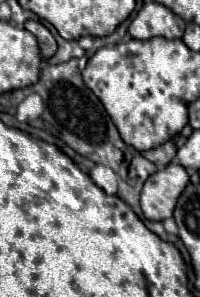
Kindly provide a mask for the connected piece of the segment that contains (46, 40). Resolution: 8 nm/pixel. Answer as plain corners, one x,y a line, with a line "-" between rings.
27,20
27,22
25,22
25,28
37,38
39,48
41,48
41,54
43,54
45,58
51,58
51,56
57,52
57,42
55,42
53,34
51,34
39,20

